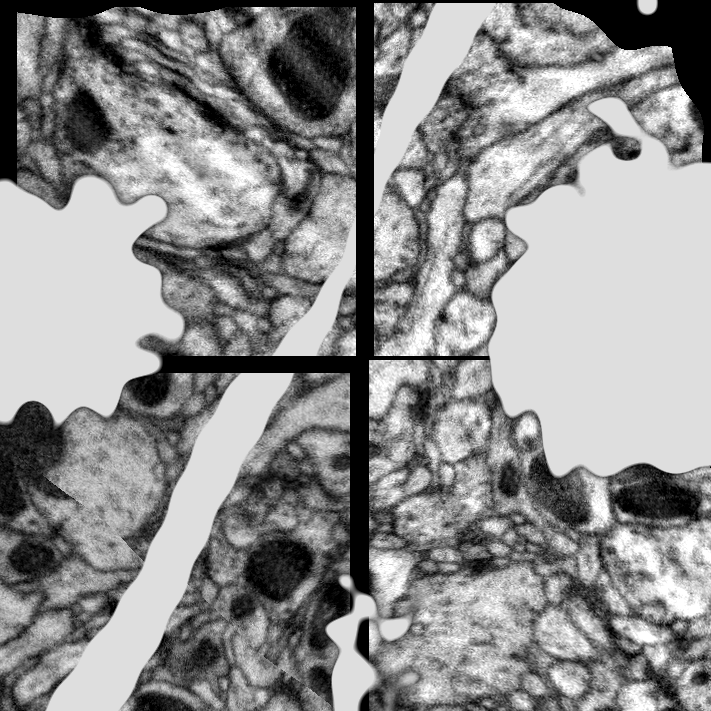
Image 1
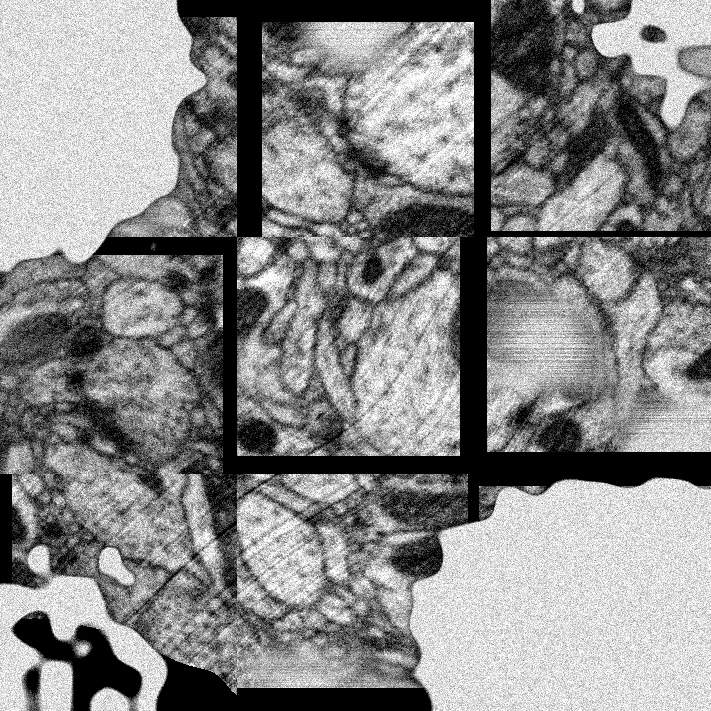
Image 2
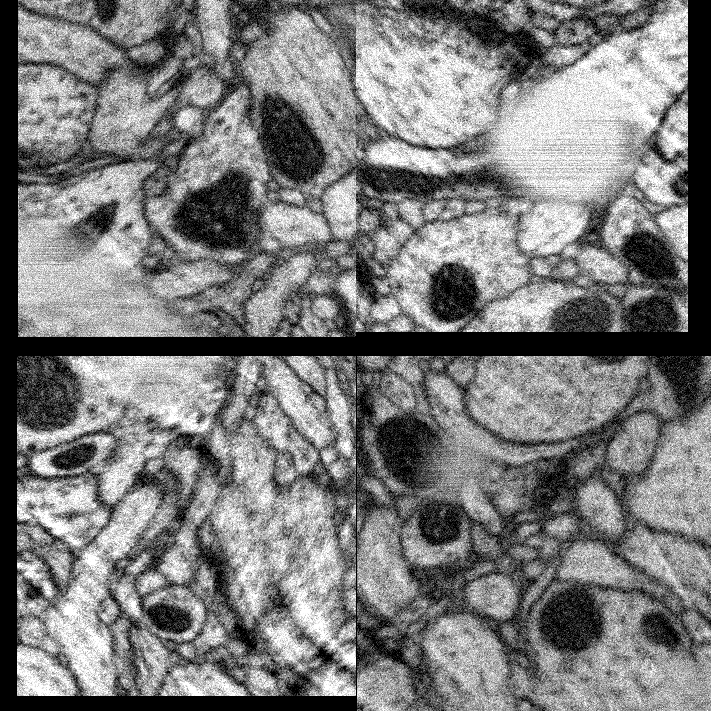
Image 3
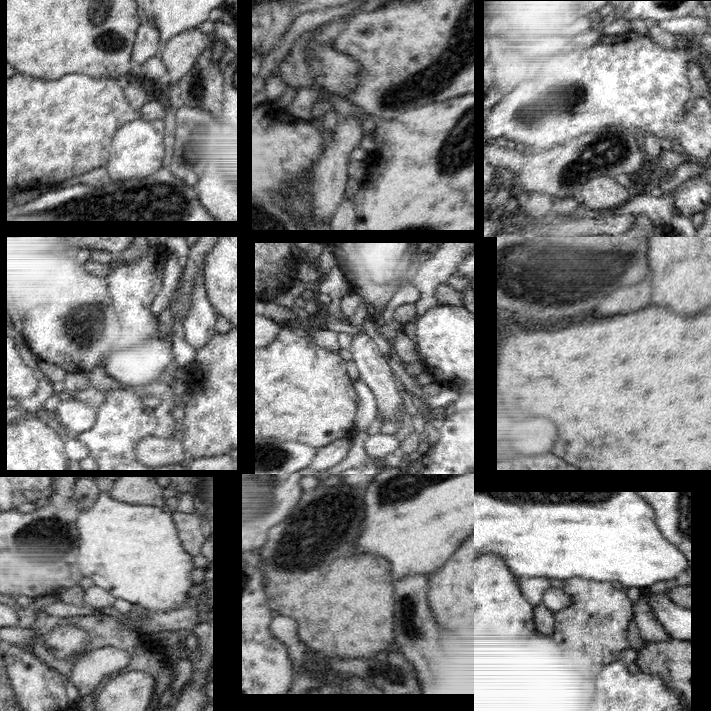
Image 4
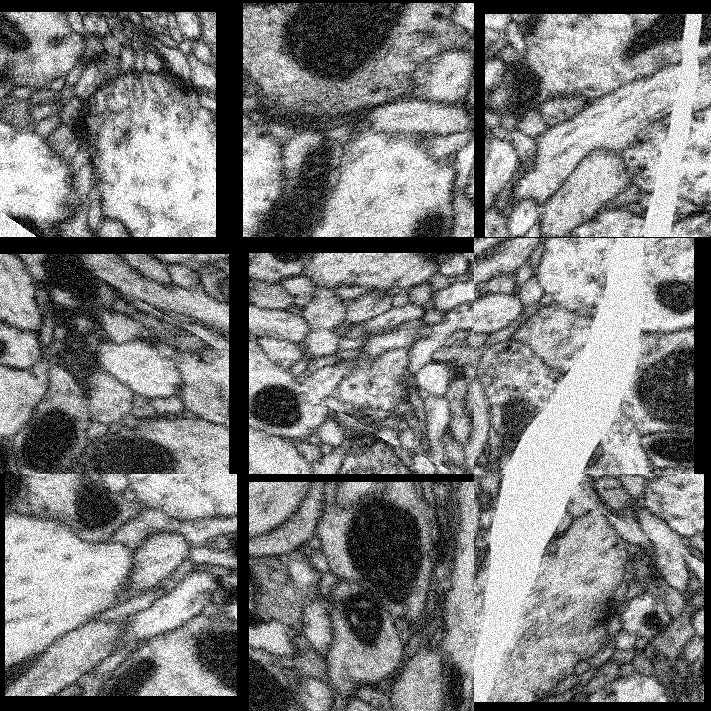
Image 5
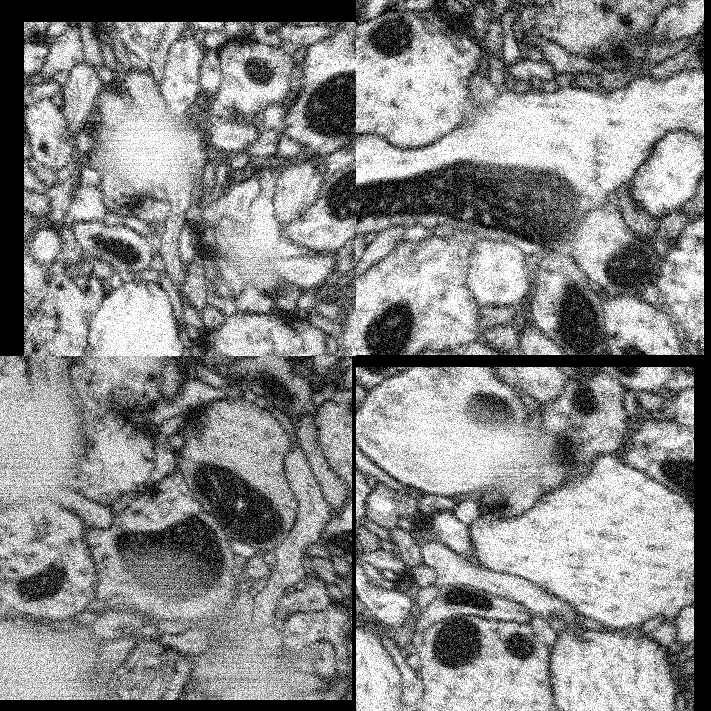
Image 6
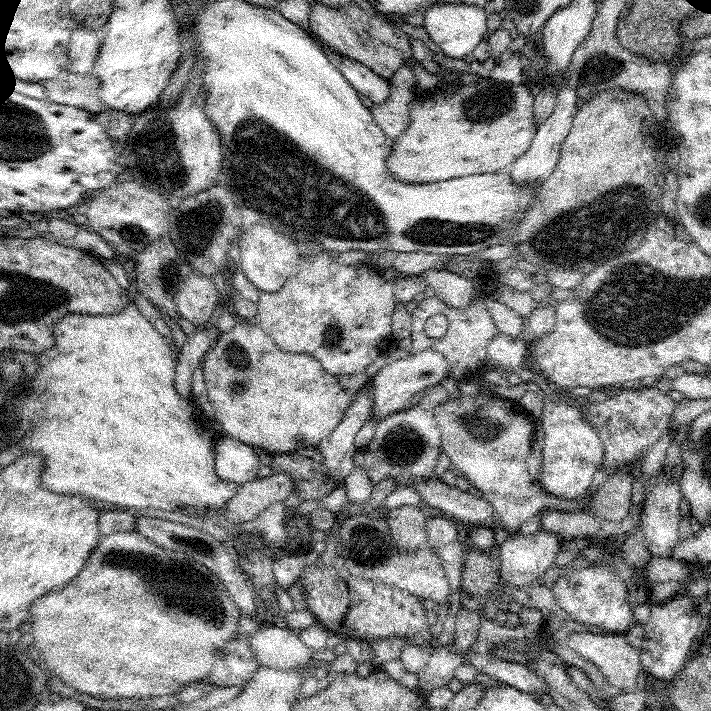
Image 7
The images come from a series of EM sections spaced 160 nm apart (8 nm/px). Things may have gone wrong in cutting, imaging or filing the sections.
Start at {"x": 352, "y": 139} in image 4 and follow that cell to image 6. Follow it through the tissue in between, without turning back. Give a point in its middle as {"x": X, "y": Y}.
{"x": 96, "y": 516}

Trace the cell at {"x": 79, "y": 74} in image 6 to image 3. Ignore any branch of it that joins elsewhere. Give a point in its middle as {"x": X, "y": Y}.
{"x": 85, "y": 640}

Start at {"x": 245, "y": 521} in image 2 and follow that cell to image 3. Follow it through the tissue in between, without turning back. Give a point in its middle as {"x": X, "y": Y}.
{"x": 466, "y": 659}

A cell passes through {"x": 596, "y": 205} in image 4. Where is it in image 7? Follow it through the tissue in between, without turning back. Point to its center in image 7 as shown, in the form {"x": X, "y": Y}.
{"x": 408, "y": 527}

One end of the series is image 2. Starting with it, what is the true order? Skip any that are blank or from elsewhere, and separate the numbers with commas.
2, 1, 5, 3, 6, 7, 4

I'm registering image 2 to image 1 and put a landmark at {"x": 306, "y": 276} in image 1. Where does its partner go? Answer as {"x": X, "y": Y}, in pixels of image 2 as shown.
{"x": 320, "y": 202}

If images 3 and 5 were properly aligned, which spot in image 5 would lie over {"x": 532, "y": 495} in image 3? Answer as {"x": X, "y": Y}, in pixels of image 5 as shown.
{"x": 278, "y": 582}

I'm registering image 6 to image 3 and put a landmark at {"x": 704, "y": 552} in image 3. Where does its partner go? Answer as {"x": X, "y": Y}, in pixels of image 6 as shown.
{"x": 574, "y": 599}

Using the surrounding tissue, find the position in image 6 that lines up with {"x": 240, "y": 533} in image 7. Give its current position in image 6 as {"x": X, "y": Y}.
{"x": 428, "y": 573}

